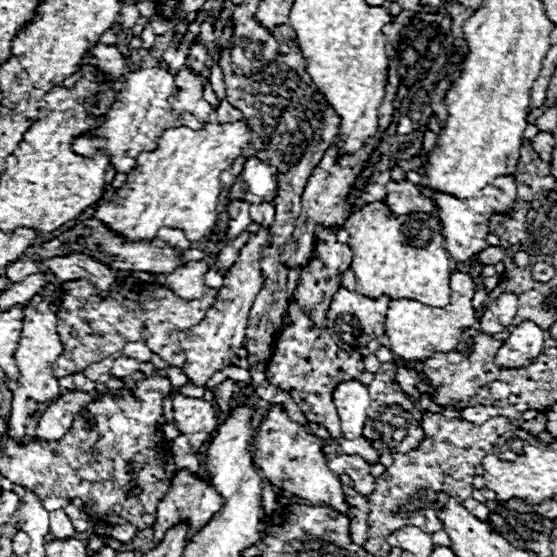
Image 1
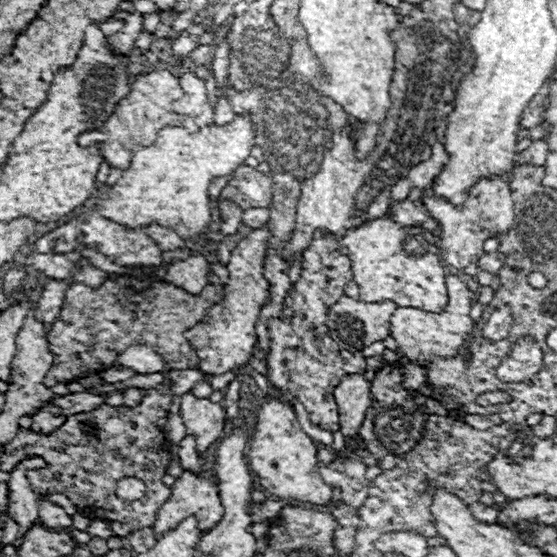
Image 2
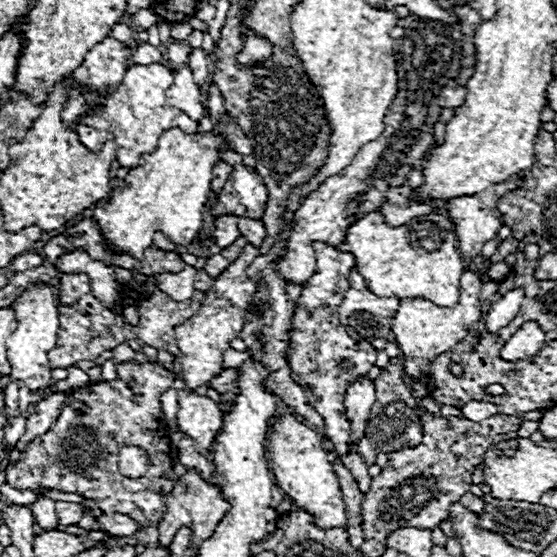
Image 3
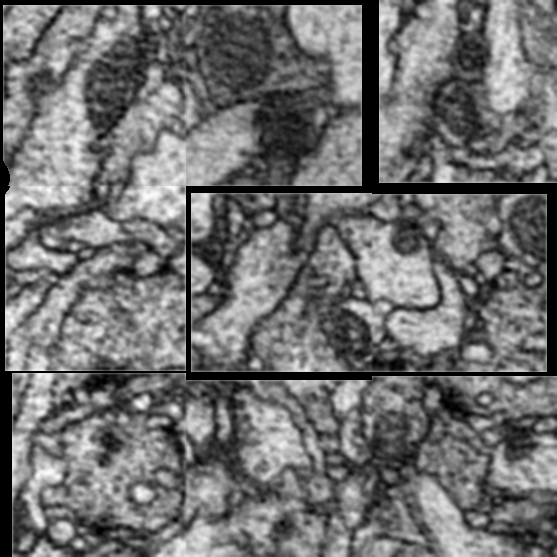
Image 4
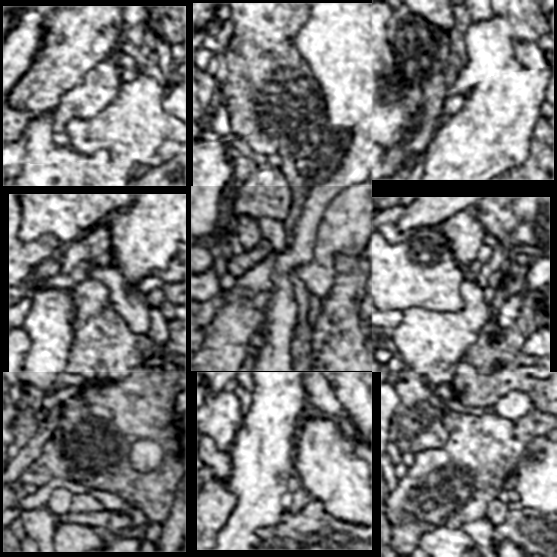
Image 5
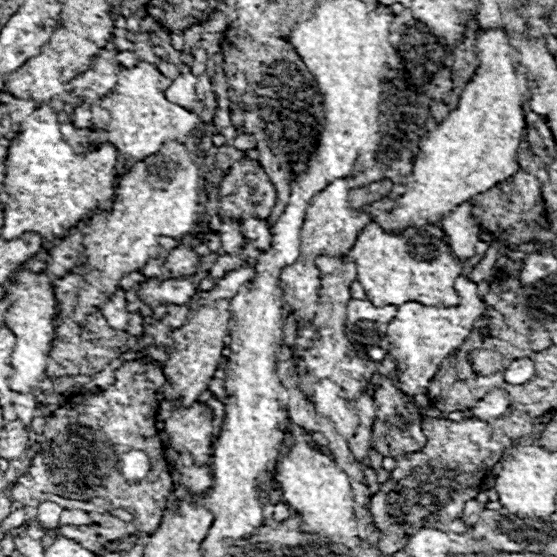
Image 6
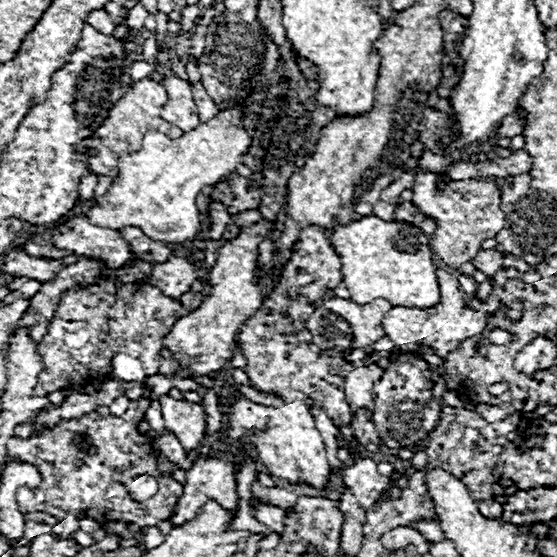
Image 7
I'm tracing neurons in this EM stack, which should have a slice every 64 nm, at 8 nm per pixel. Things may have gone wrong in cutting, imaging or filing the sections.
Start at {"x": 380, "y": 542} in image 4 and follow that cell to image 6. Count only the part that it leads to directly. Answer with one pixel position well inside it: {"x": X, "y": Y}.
{"x": 553, "y": 537}

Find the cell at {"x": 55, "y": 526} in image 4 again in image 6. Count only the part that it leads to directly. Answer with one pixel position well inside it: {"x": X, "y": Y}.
{"x": 48, "y": 512}

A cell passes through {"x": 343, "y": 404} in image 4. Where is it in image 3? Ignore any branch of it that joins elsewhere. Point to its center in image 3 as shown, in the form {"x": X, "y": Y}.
{"x": 359, "y": 398}

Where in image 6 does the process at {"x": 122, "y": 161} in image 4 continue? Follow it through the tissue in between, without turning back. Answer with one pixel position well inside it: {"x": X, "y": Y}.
{"x": 136, "y": 117}

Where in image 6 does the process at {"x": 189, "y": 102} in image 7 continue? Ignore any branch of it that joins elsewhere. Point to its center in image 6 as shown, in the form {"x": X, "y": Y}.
{"x": 183, "y": 92}

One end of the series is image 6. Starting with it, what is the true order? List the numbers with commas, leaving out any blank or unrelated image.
6, 5, 3, 1, 2, 7, 4

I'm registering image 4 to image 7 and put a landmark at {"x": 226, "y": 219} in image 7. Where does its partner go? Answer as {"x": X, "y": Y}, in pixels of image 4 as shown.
{"x": 243, "y": 220}

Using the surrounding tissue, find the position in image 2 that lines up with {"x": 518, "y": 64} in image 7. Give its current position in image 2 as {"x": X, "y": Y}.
{"x": 529, "y": 57}

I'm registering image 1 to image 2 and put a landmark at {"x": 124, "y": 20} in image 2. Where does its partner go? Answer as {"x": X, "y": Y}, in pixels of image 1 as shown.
{"x": 120, "y": 23}

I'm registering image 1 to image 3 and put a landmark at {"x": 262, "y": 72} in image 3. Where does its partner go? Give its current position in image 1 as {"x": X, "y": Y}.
{"x": 265, "y": 69}

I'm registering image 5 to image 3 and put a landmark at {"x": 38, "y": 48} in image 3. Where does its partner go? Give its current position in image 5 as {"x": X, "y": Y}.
{"x": 34, "y": 68}

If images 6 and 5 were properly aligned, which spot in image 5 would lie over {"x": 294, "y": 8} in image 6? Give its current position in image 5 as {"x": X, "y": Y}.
{"x": 301, "y": 13}

